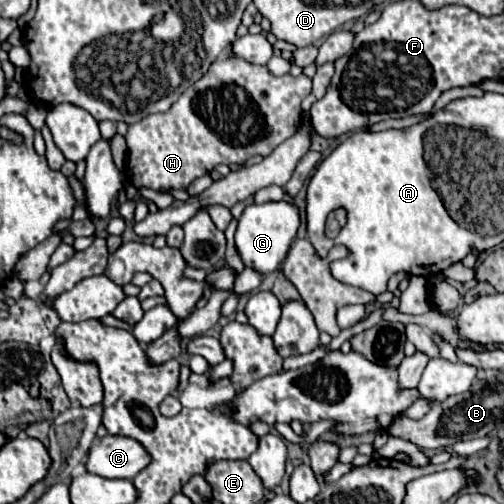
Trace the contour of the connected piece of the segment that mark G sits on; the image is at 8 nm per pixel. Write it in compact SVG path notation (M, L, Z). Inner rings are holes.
M267 201L261 205L259 203L247 205L235 233L235 245L241 261L259 273L275 271L283 263L287 249L297 235L299 225L301 225L301 217L299 217L299 207L295 203Z

